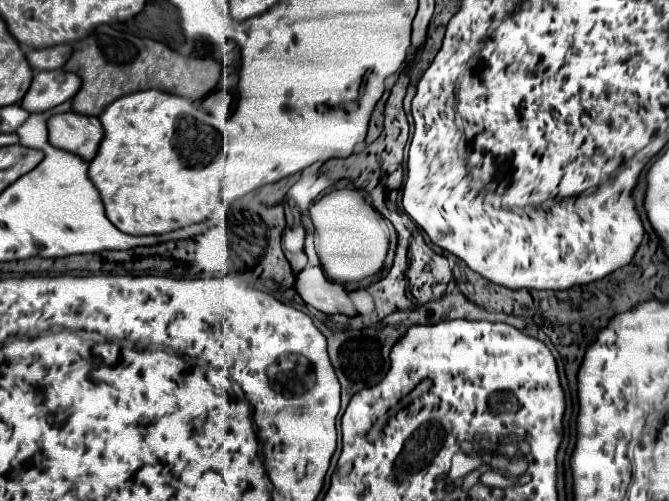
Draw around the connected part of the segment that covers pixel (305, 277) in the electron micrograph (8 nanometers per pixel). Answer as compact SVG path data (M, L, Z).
M316 266L304 268L296 278L296 290L304 298L304 302L308 302L310 306L314 306L324 314L346 314L346 316L358 314L344 286L328 280L322 268Z

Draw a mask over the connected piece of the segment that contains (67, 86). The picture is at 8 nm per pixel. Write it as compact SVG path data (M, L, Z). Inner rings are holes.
M66 70L36 72L30 90L22 98L22 108L28 112L46 112L66 100L72 100L82 82L76 74Z

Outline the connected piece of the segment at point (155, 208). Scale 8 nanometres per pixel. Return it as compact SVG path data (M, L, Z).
M144 90L118 98L102 114L104 140L96 158L90 162L88 176L100 192L106 218L124 234L146 236L164 234L190 224L198 224L210 218L220 198L222 172L214 168L218 152L224 148L222 132L214 126L212 114L208 114L198 102L182 96L174 96L160 90Z

